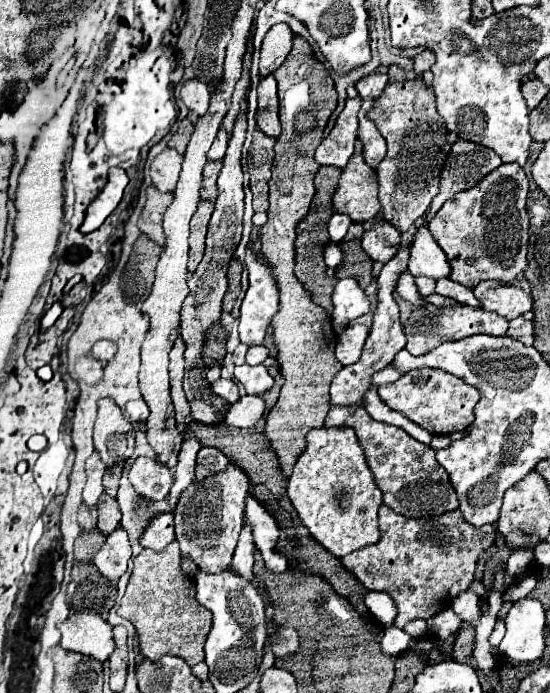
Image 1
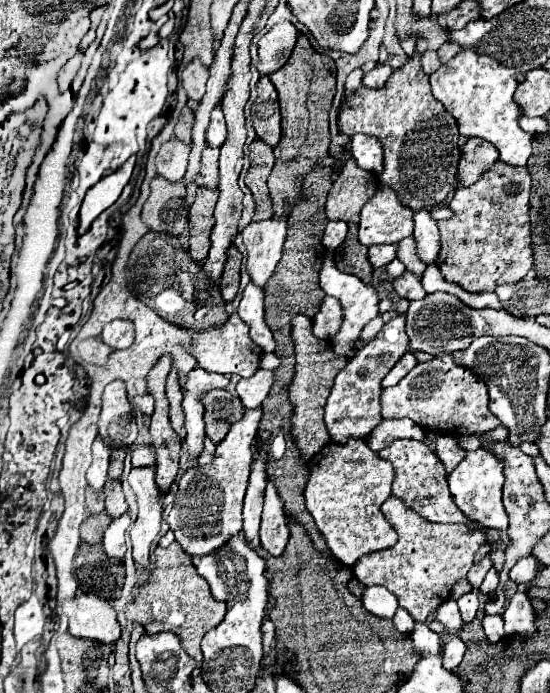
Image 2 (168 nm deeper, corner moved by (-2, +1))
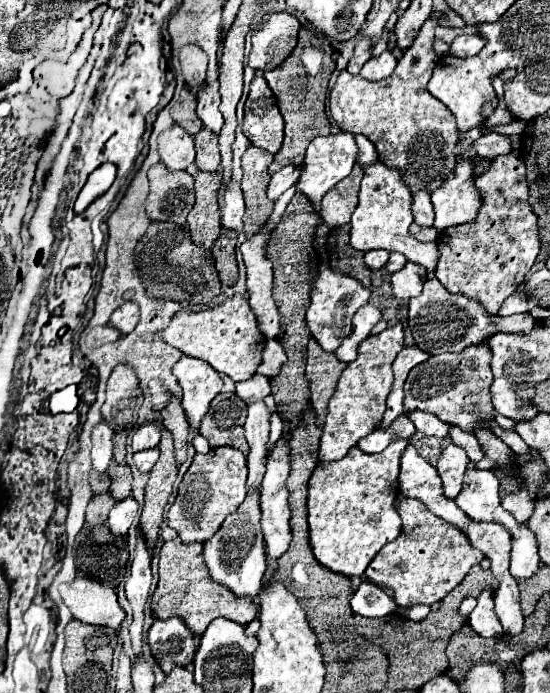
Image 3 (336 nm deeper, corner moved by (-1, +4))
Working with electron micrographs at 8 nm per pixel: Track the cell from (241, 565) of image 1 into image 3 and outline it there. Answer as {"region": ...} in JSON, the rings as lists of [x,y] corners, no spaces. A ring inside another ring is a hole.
{"region":[[[254,402],[248,406],[248,418],[244,424],[246,430],[246,440],[250,444],[250,452],[246,456],[248,464],[248,482],[246,490],[258,490],[260,482],[264,478],[264,466],[270,454],[268,446],[268,436],[270,436],[270,422],[268,422],[268,410],[264,402]]]}

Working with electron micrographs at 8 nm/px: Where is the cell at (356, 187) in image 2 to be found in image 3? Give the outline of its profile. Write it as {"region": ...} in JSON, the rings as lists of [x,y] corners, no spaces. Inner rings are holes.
{"region":[[[356,164],[348,178],[340,180],[328,194],[324,194],[320,204],[320,216],[330,228],[342,226],[350,222],[352,210],[358,202],[360,192],[360,178],[364,178],[364,170]]]}

